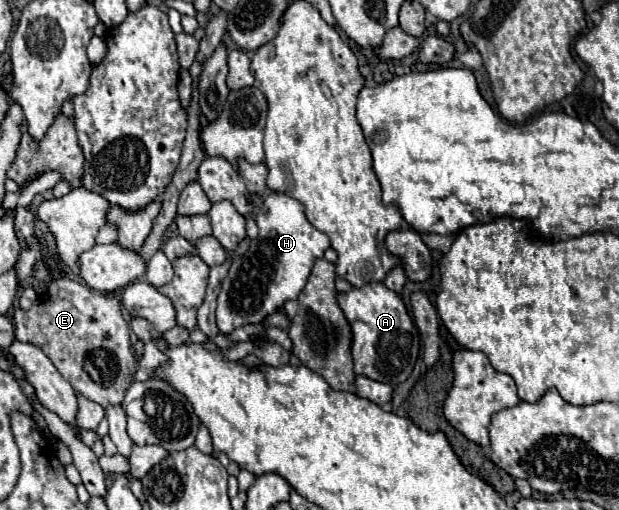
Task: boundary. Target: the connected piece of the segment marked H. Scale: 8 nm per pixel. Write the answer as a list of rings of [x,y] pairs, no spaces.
[[[271,191],[265,195],[257,225],[259,237],[253,239],[253,245],[245,255],[233,259],[229,273],[221,283],[217,299],[217,327],[221,333],[231,333],[241,325],[259,323],[287,299],[297,299],[315,259],[323,257],[323,251],[331,245],[329,237],[307,221],[299,203],[285,193]]]

